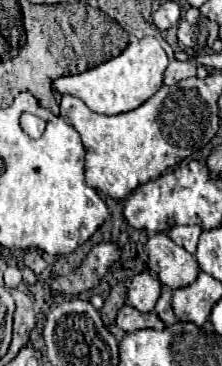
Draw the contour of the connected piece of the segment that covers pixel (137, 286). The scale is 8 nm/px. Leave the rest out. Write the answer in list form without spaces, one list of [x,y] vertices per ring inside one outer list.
[[[137,274],[131,280],[127,292],[127,304],[137,308],[139,312],[151,312],[161,296],[161,284],[151,274]]]

